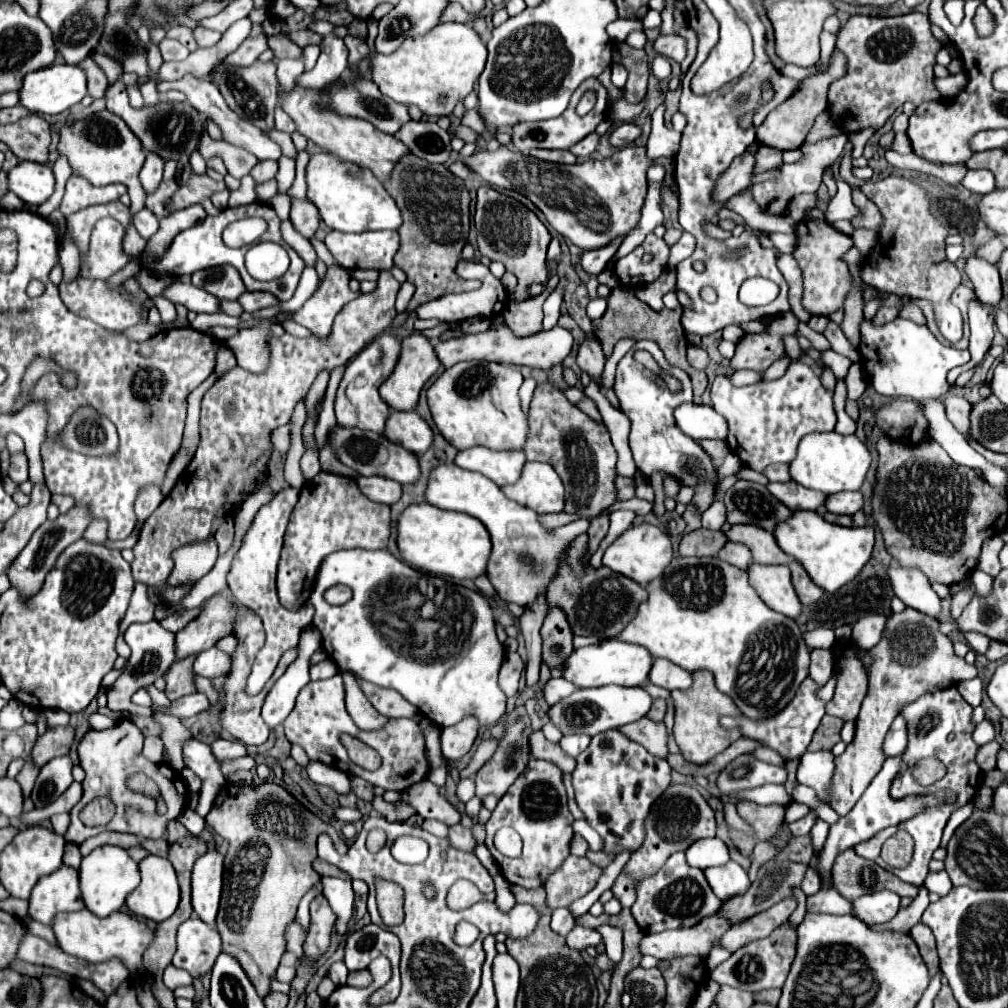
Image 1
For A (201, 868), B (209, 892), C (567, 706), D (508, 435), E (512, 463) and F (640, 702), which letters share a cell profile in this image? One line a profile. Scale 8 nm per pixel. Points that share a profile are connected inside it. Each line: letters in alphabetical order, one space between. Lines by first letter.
A B
C F
D
E

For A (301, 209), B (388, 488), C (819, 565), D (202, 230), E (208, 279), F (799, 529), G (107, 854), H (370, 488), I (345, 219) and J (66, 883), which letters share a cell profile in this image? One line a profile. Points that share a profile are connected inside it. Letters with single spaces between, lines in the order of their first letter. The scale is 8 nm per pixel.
A
B H
C F
D
E
G
I
J

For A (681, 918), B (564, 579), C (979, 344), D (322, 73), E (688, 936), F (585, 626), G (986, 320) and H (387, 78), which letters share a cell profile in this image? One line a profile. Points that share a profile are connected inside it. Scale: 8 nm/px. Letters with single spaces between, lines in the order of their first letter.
A
B F
C G
D
E
H

